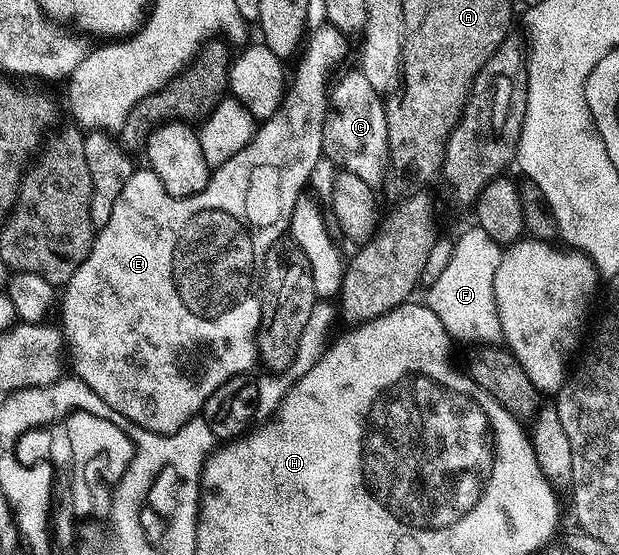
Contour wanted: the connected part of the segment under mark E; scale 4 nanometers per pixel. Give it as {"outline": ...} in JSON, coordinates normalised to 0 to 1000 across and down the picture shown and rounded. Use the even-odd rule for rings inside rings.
{"outline":[[[517,47],[509,52],[511,59],[499,63],[496,67],[494,77],[489,81],[488,86],[488,99],[491,103],[485,108],[485,117],[478,123],[478,132],[470,132],[468,137],[468,150],[464,153],[459,178],[452,187],[452,195],[447,202],[436,211],[433,216],[425,218],[418,225],[415,238],[414,232],[405,240],[404,250],[401,259],[391,268],[384,270],[372,283],[370,288],[365,292],[359,292],[352,297],[352,301],[338,315],[336,319],[336,333],[326,341],[325,346],[320,350],[313,350],[312,353],[276,353],[276,350],[265,341],[262,335],[262,328],[255,323],[254,317],[244,310],[244,306],[231,306],[233,310],[226,310],[226,306],[215,308],[213,317],[208,321],[207,326],[202,328],[202,333],[197,335],[195,350],[191,353],[191,360],[184,364],[184,378],[179,380],[178,396],[171,402],[171,405],[160,411],[160,414],[153,420],[150,436],[149,436],[149,449],[145,450],[145,458],[141,465],[132,472],[132,479],[126,479],[126,486],[121,494],[113,501],[113,508],[108,515],[102,521],[100,526],[100,541],[103,548],[103,584],[100,582],[100,604],[107,614],[107,641],[116,647],[116,670],[115,676],[121,679],[124,685],[131,685],[134,692],[142,699],[144,708],[150,715],[153,712],[158,719],[163,721],[165,726],[170,730],[166,732],[170,737],[189,742],[191,746],[197,746],[202,750],[205,757],[210,760],[216,760],[223,768],[229,768],[236,775],[242,775],[244,778],[254,778],[255,782],[262,782],[263,786],[273,786],[275,782],[281,782],[286,775],[302,760],[302,757],[309,757],[312,750],[325,748],[326,737],[330,733],[331,724],[336,723],[339,717],[339,710],[346,710],[346,703],[352,703],[352,695],[359,695],[359,688],[365,688],[372,681],[378,681],[380,677],[393,677],[396,674],[405,672],[409,667],[407,661],[415,661],[417,656],[417,636],[414,631],[414,596],[420,591],[420,530],[417,524],[417,499],[426,481],[426,459],[430,458],[430,450],[436,450],[436,443],[443,438],[447,438],[454,431],[452,425],[467,416],[472,389],[478,384],[478,366],[481,364],[481,357],[486,350],[493,344],[491,330],[496,328],[498,323],[504,317],[504,308],[511,303],[511,294],[515,288],[520,288],[520,227],[523,225],[523,216],[530,211],[530,182],[533,178],[533,142],[530,144],[530,135],[536,130],[536,121],[541,115],[549,115],[556,108],[556,99],[562,94],[562,72],[564,67],[548,56],[548,52],[535,49],[535,47]]]}

